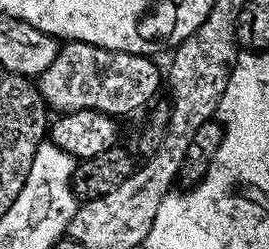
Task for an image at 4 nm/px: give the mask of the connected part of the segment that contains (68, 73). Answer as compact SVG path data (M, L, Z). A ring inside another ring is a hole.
M64 41L45 72L38 75L39 95L52 111L68 114L96 110L112 116L142 111L159 93L159 70L145 54L130 54L94 46L88 42Z

